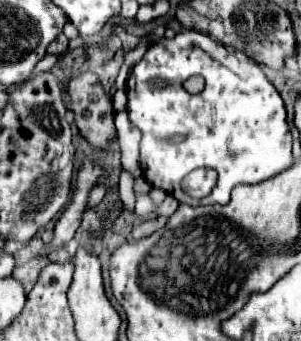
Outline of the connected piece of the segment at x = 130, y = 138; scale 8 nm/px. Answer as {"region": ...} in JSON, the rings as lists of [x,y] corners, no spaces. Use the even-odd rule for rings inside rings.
{"region":[[[116,113],[116,129],[118,129],[118,143],[122,151],[122,167],[132,171],[134,177],[140,177],[140,167],[138,167],[138,145],[142,133],[130,123],[128,113]]]}

